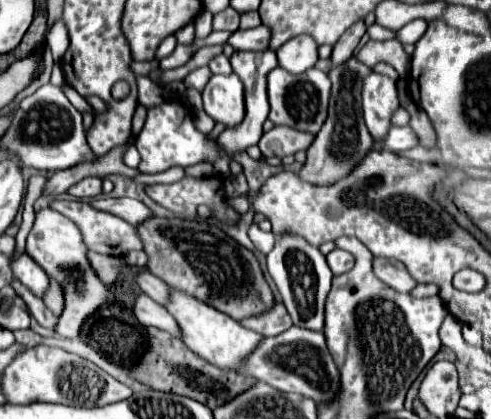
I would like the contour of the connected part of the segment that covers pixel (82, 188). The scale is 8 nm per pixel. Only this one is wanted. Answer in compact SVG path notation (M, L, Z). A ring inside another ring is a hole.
M86 177L86 179L78 181L76 185L72 185L66 193L76 199L94 199L94 197L102 195L102 179L100 177Z

